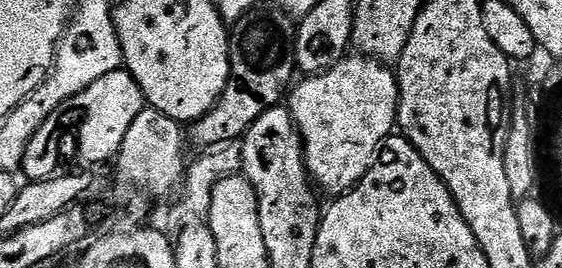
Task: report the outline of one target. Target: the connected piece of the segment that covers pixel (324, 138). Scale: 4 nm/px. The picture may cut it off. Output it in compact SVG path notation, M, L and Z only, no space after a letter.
M351 53L320 75L300 78L290 88L289 110L303 140L307 174L331 197L338 197L363 180L377 162L383 142L396 130L399 80L390 66Z

